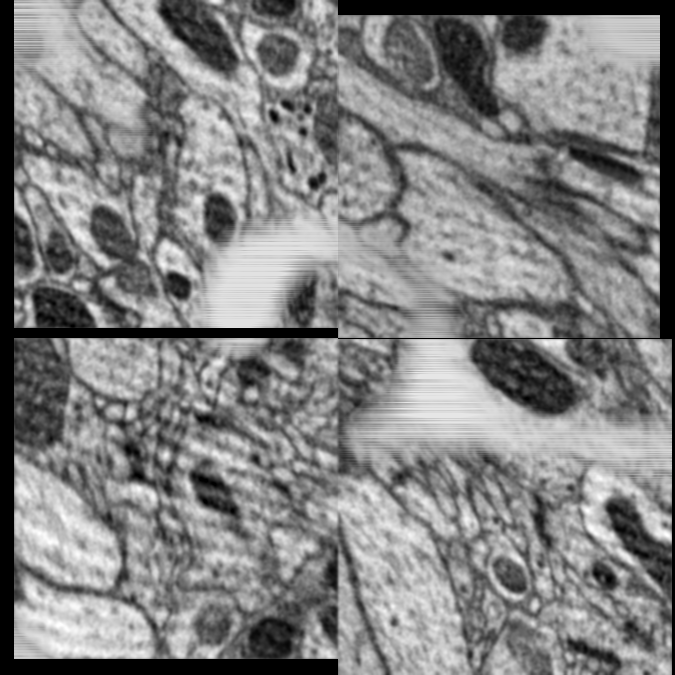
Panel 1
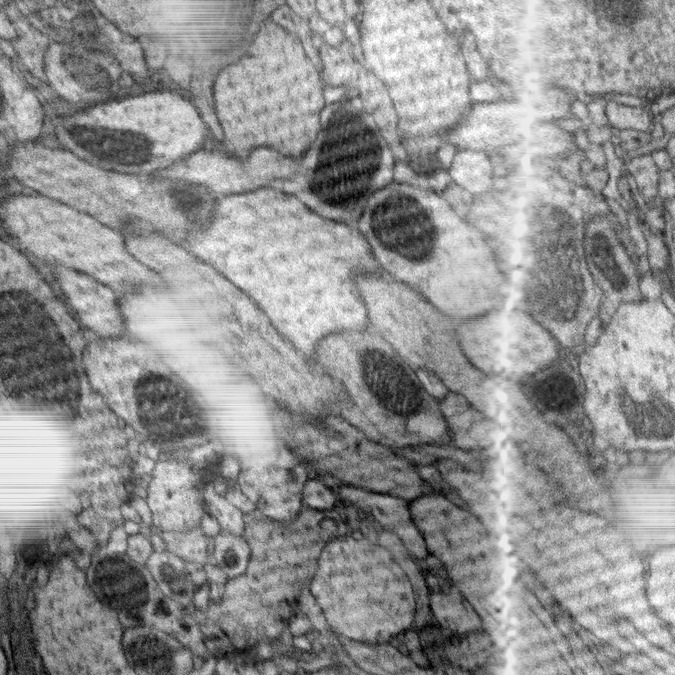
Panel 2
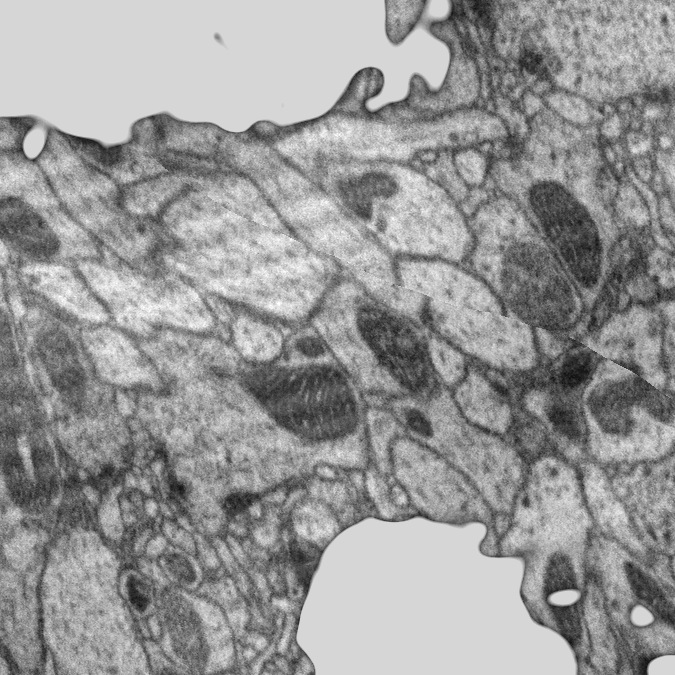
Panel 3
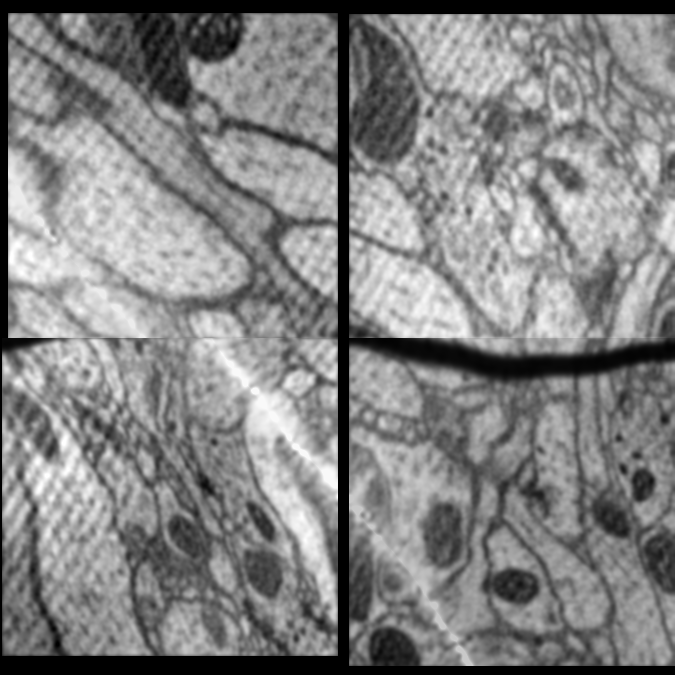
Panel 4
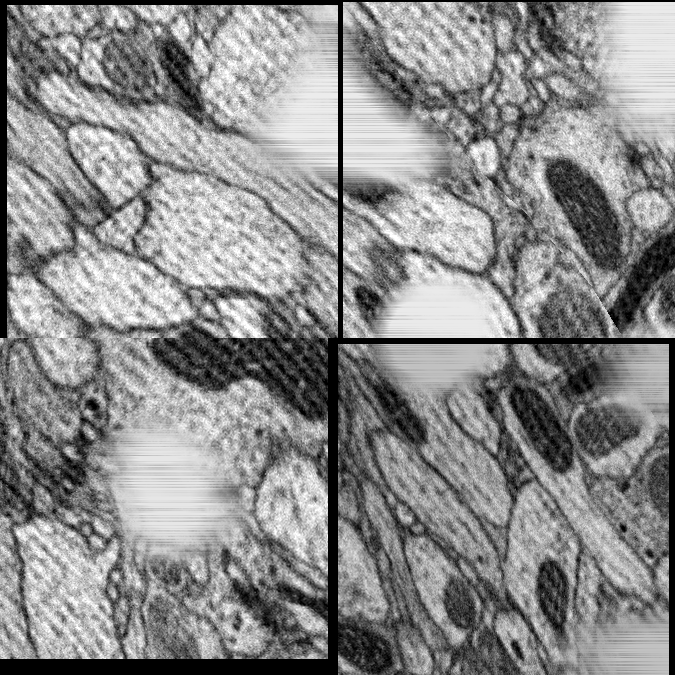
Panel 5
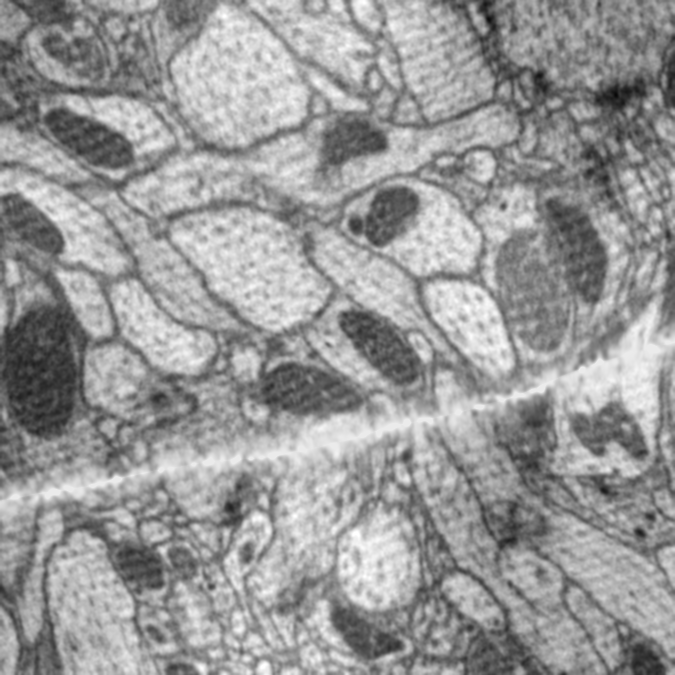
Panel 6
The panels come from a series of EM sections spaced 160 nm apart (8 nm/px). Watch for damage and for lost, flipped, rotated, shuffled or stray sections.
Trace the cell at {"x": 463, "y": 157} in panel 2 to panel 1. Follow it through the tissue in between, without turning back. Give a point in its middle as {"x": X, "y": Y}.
{"x": 141, "y": 494}

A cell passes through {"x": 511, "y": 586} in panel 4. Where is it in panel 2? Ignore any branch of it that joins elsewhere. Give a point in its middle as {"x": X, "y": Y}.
{"x": 455, "y": 615}

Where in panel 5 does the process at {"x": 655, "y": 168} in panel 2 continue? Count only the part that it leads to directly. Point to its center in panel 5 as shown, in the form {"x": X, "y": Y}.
{"x": 650, "y": 210}

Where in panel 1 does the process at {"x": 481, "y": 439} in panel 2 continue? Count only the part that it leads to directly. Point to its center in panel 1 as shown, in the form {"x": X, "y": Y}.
{"x": 102, "y": 29}

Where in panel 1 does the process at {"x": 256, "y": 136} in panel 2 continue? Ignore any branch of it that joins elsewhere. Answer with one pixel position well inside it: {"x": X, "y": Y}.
{"x": 579, "y": 73}

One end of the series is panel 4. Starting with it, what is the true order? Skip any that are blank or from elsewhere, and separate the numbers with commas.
4, 1, 5, 3, 6, 2

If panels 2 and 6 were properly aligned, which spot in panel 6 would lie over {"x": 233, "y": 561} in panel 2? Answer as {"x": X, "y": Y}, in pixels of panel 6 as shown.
{"x": 248, "y": 550}

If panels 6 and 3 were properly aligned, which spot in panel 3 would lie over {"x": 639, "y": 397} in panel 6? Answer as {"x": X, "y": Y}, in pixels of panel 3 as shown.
{"x": 647, "y": 366}

